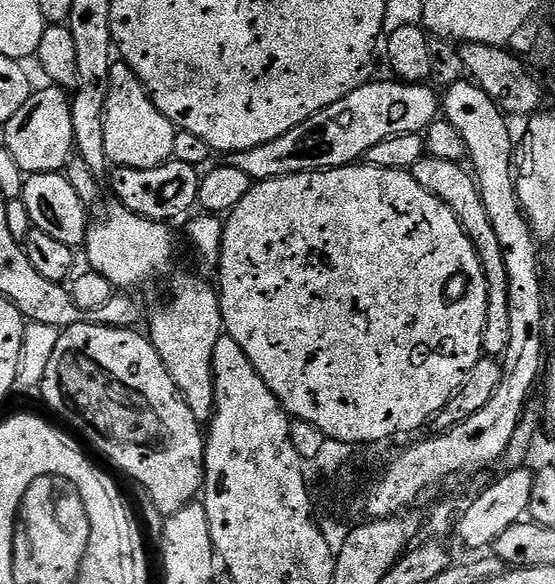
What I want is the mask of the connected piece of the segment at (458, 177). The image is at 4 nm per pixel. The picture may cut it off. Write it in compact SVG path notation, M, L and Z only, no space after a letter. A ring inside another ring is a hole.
M427 153L421 155L420 160L412 164L410 170L414 181L418 181L418 185L422 185L422 189L426 189L426 193L434 193L434 197L438 197L438 201L446 204L454 213L454 217L458 217L462 229L466 229L466 233L470 236L473 245L476 247L476 252L480 255L480 260L486 273L486 281L488 282L488 316L484 326L484 355L488 357L502 357L506 353L506 345L510 345L510 309L508 307L509 292L508 277L506 275L506 257L502 253L502 244L498 242L498 233L494 233L494 225L490 222L490 213L486 213L486 205L482 201L480 185L476 182L473 172L467 166L455 163L454 161L438 161L438 157Z

